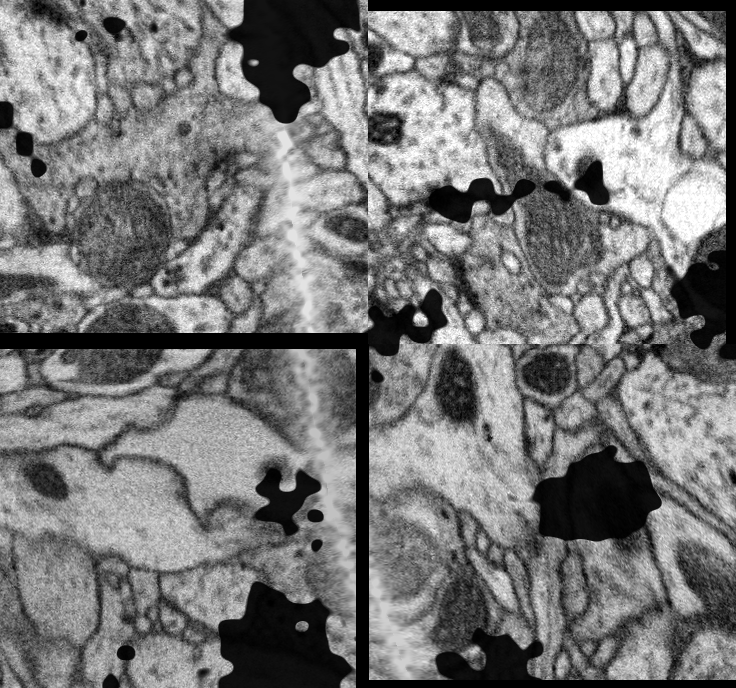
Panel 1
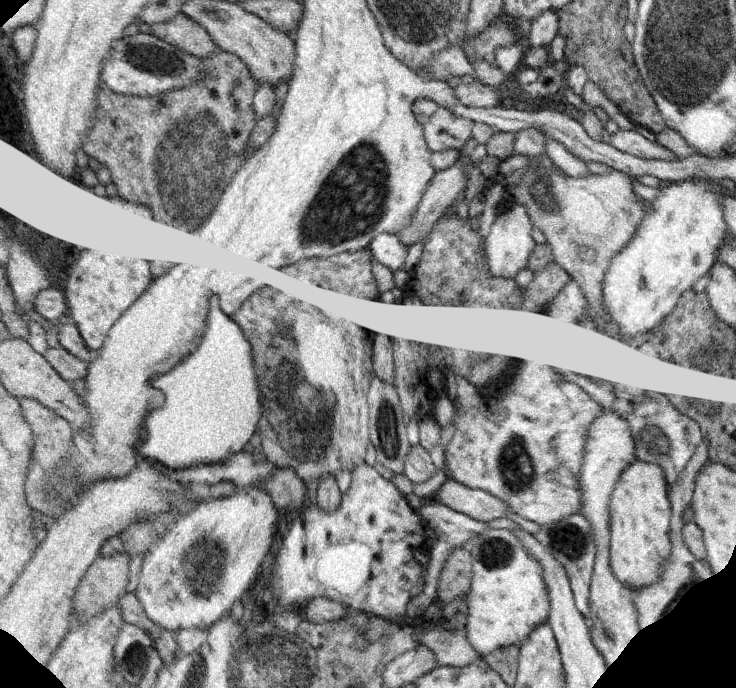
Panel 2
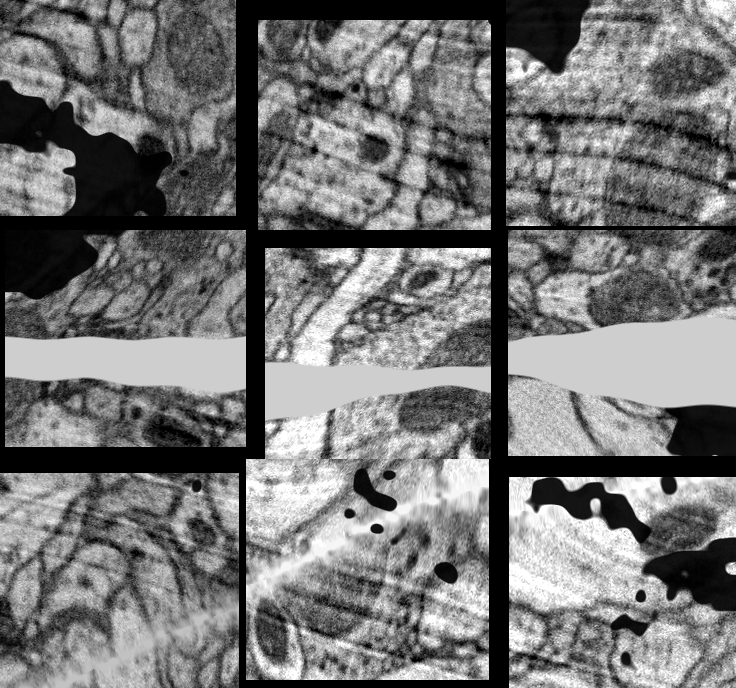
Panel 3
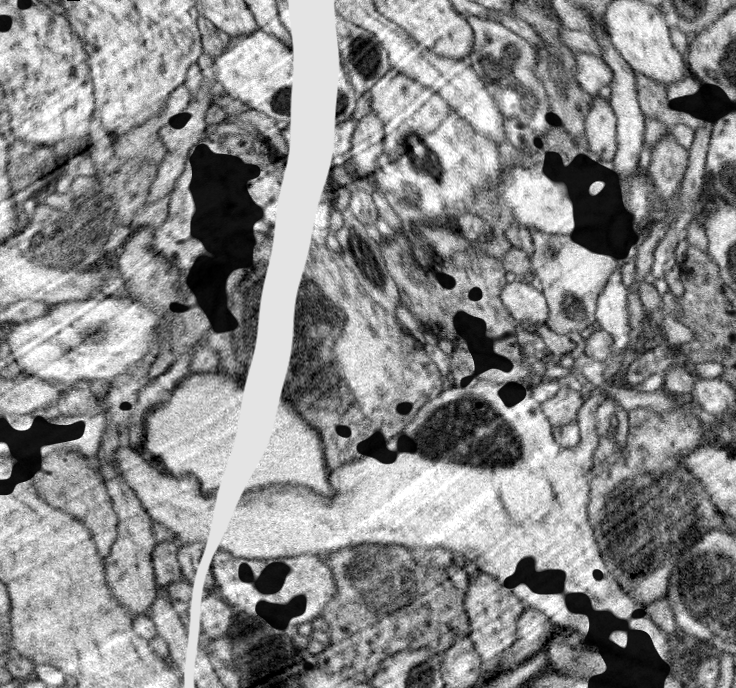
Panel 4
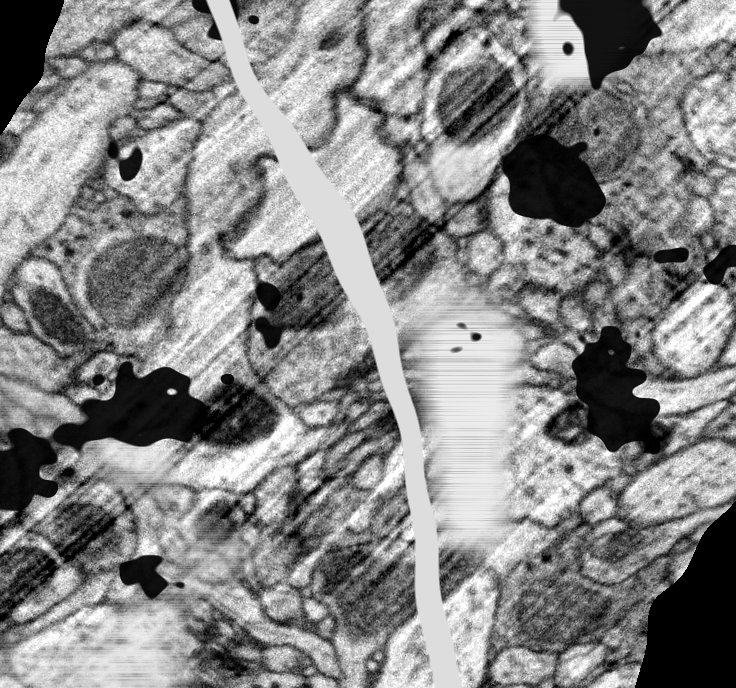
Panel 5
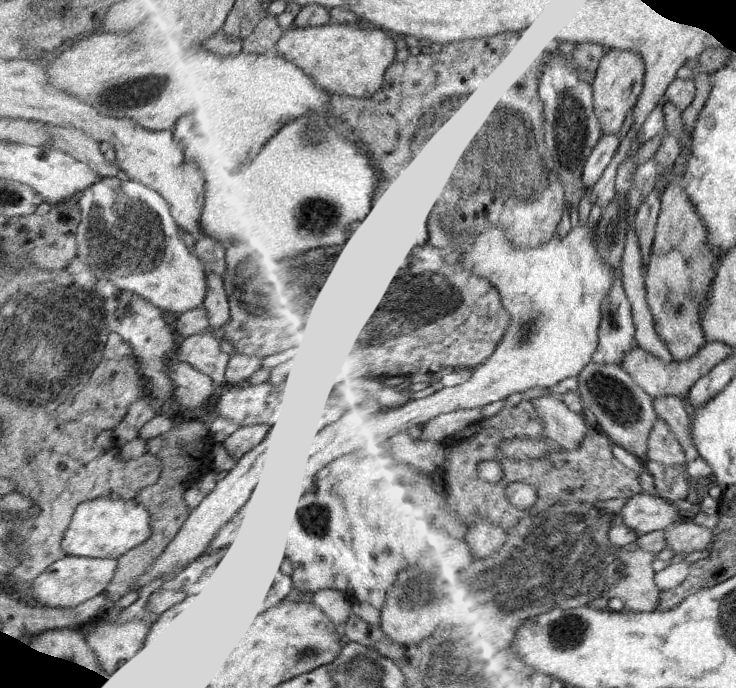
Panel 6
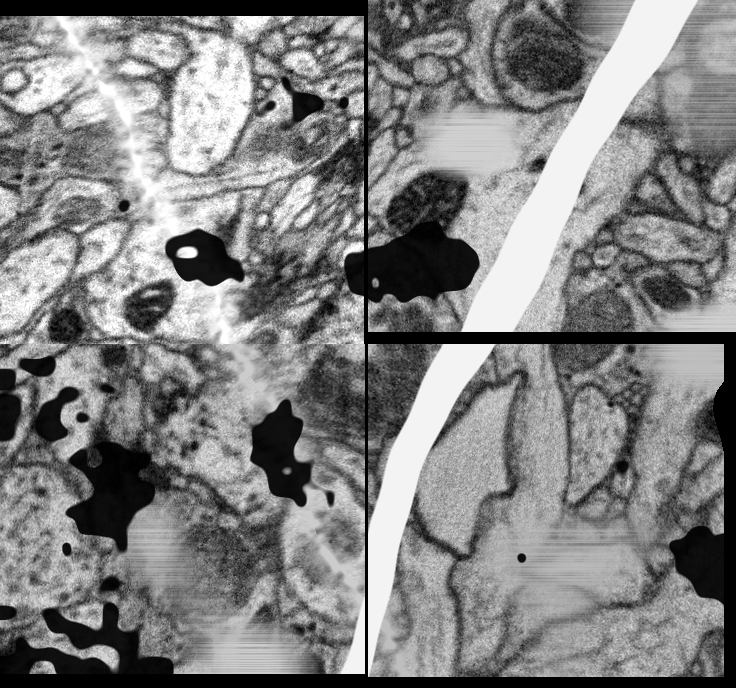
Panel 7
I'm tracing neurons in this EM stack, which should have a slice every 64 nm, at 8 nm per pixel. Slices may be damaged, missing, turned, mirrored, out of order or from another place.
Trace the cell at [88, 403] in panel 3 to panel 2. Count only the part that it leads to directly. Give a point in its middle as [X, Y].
[475, 93]

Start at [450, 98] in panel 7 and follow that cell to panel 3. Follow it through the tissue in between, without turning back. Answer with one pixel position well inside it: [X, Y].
[163, 433]

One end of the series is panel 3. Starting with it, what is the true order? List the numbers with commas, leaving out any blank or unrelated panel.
3, 6, 1, 5, 7, 2, 4

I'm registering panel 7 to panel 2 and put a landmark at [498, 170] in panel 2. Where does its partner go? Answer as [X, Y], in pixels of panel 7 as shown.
[358, 147]

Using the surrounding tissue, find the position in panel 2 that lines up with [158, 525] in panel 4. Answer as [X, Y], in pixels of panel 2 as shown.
[89, 393]

